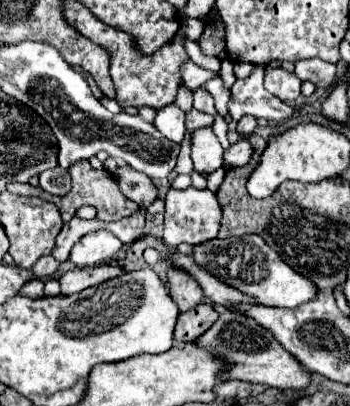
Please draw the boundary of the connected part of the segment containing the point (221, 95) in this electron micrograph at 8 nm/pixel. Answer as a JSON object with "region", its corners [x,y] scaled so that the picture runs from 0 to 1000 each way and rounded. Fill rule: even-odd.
{"region":[[[617,197],[600,207],[600,232],[611,236],[611,261],[617,261],[617,276],[646,291],[651,286],[651,251],[657,251],[657,217],[646,217],[634,207],[634,197]]]}

